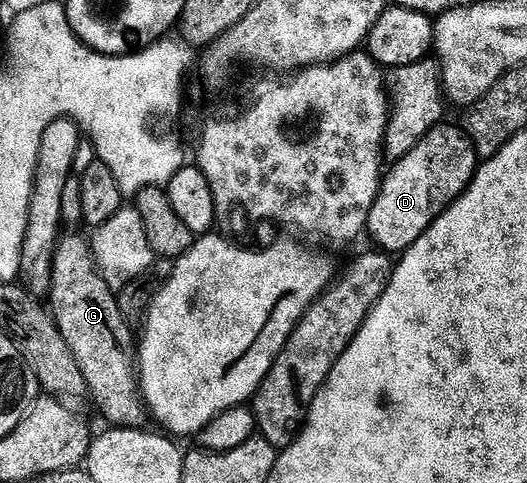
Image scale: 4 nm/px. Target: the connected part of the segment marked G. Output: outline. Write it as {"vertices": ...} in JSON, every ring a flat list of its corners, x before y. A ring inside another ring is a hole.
{"vertices":[[70,234,59,241,54,252,54,266,50,270,50,293,48,295,49,309,58,331,64,336,76,364,86,381,88,394,94,397,98,410,102,414,110,414,115,427,137,430,145,427,148,422,148,407,142,396,140,385,140,371,136,361,136,338,130,335,131,323,120,312,115,291,98,273,94,265,92,246,78,234]]}

